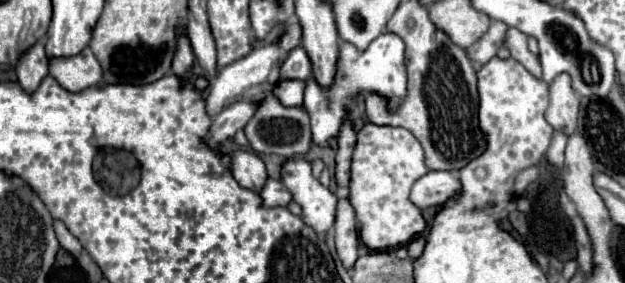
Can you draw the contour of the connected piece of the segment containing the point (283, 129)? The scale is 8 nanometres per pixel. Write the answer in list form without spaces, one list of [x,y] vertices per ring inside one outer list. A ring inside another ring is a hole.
[[[272,93],[266,95],[266,99],[258,107],[256,115],[244,127],[244,131],[246,131],[246,137],[248,137],[250,145],[258,153],[276,153],[276,155],[282,155],[282,157],[294,157],[294,155],[308,153],[310,147],[312,147],[310,117],[306,117],[306,109],[286,107]]]

